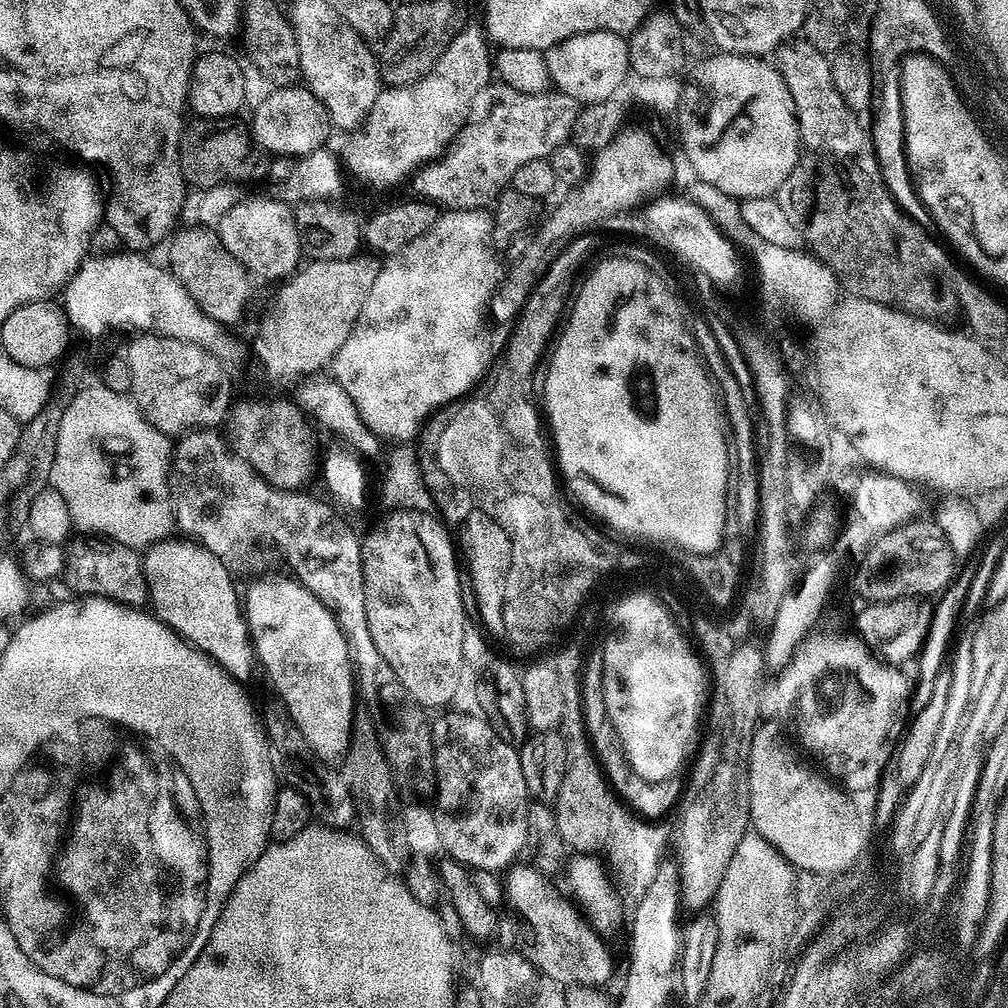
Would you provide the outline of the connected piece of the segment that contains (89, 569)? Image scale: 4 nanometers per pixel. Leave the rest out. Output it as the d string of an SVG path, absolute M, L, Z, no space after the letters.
M91 534L76 539L67 545L62 577L69 584L73 594L80 598L105 596L108 600L127 604L130 608L143 609L149 603L148 587L144 577L144 562L137 549L122 546L122 542L106 540Z

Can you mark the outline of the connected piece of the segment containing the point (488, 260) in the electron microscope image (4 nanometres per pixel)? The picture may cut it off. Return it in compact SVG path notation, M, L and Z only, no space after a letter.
M483 208L474 210L444 210L422 234L422 238L414 238L410 246L398 250L393 256L387 257L380 265L380 273L374 280L370 292L362 304L362 310L355 322L350 336L340 347L330 365L331 377L337 381L348 393L352 402L357 406L359 416L363 424L384 442L415 441L422 425L437 409L446 404L453 403L461 398L467 397L481 383L482 377L490 367L490 356L488 360L488 340L483 336L484 312L489 311L492 303L492 294L496 290L498 275L496 276L496 256L492 242L492 212Z

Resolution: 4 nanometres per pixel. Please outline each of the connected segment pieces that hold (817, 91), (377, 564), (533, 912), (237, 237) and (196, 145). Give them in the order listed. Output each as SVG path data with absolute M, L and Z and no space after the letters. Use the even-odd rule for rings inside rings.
M796 38L776 49L774 67L786 82L790 98L794 98L800 142L809 153L849 158L865 147L866 130L858 124L856 113L848 109L842 96L838 94L832 81L832 65L825 53L818 51L807 40Z
M396 508L395 510L388 512L389 516L384 516L372 529L368 532L368 537L363 537L360 545L360 553L362 554L362 570L364 571L364 597L366 598L366 626L370 626L370 638L374 638L374 646L378 646L378 654L382 654L382 658L386 658L386 662L390 662L390 667L394 669L394 674L398 674L398 682L408 691L408 697L415 700L421 708L425 710L431 710L431 708L440 708L443 704L448 704L452 700L452 695L460 688L460 671L466 668L466 648L464 652L464 596L460 593L460 574L462 578L462 572L456 569L456 560L458 562L458 552L454 547L453 537L448 537L449 529L445 527L443 523L432 512L419 512L414 509Z
M516 862L507 869L503 877L503 899L520 915L524 925L520 928L520 947L518 952L541 976L555 980L560 986L591 985L604 986L612 976L612 956L603 937L597 935L584 919L579 907L563 891L559 892L551 884L545 873L539 872L531 863Z
M267 194L251 196L240 200L222 218L218 225L220 241L253 277L278 282L295 272L302 260L296 214L287 203L272 200Z
M223 116L217 120L200 118L180 138L180 169L185 185L193 189L209 188L231 181L242 158L250 151L250 128L240 118ZM189 131L189 132L188 132Z

